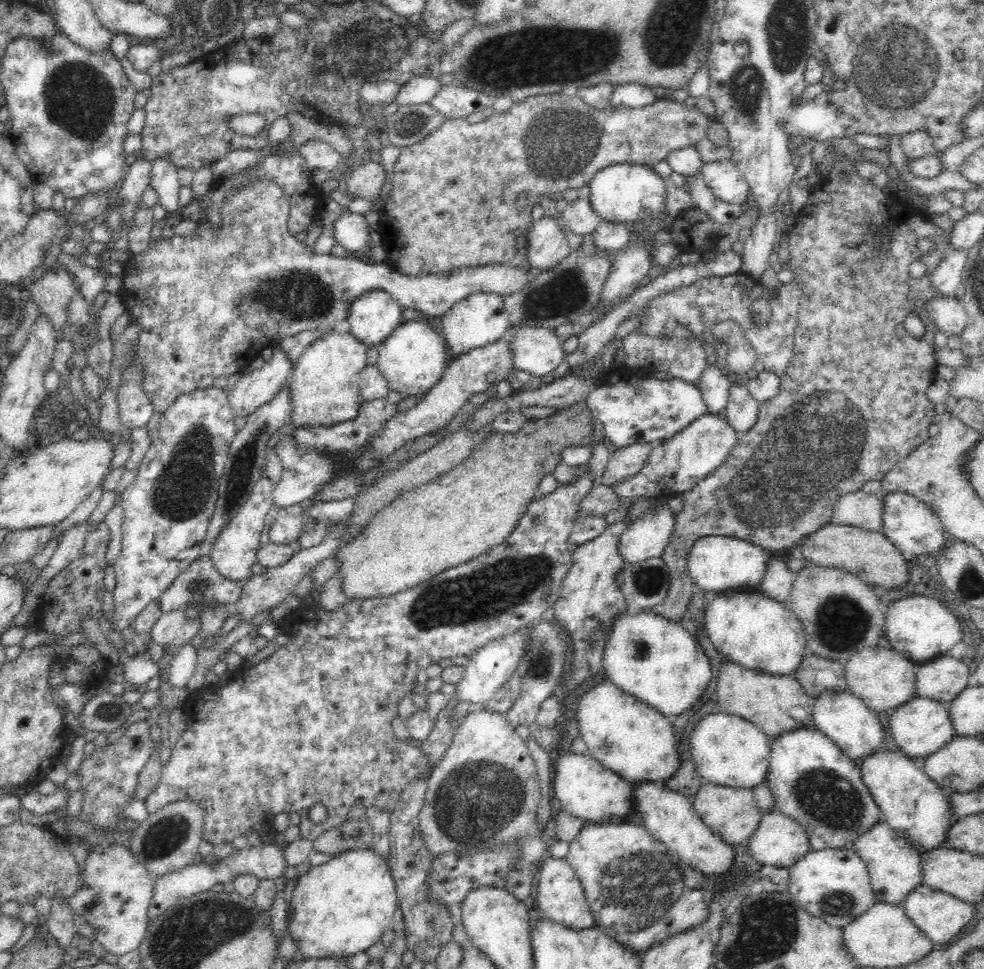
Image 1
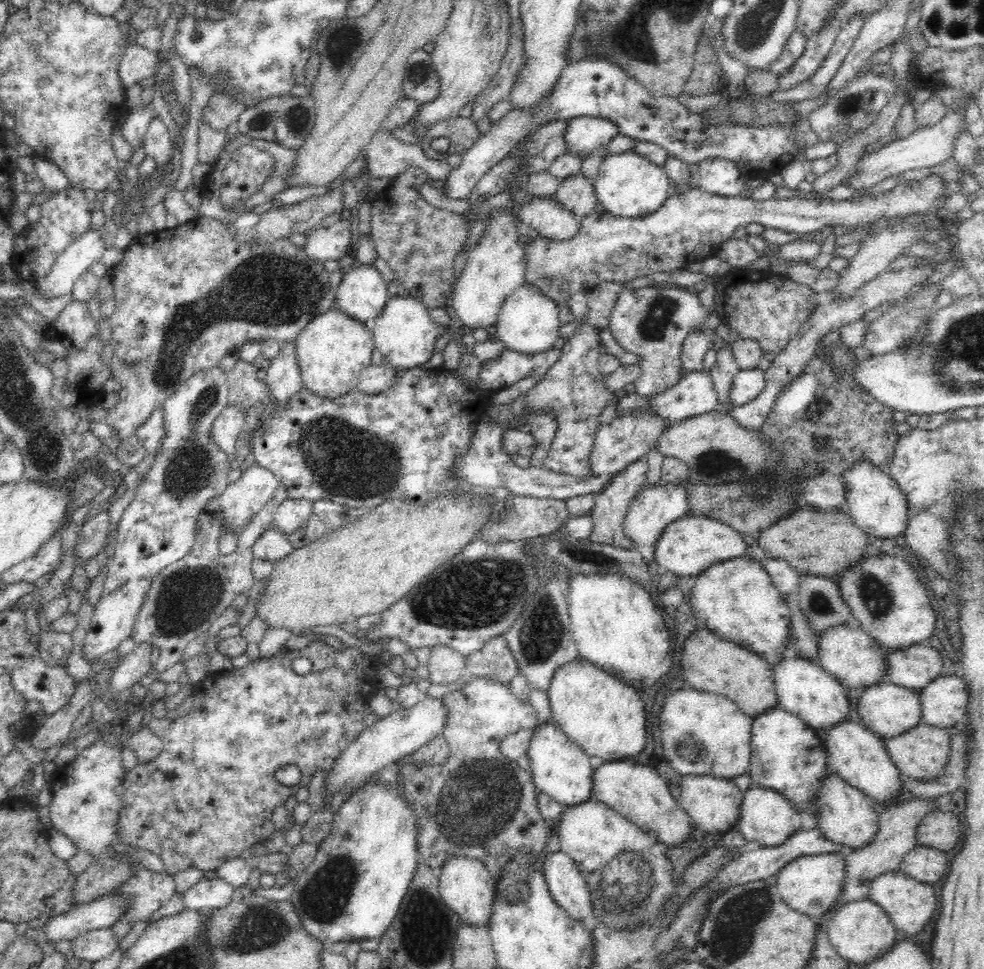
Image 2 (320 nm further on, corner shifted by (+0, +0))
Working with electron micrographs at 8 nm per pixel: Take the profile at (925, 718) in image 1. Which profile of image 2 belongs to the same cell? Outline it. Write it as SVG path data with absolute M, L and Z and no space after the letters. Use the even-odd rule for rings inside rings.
M886 679L863 688L860 696L856 698L855 706L859 714L859 722L881 738L894 738L896 734L902 734L904 730L910 730L912 726L920 723L918 692L890 683Z

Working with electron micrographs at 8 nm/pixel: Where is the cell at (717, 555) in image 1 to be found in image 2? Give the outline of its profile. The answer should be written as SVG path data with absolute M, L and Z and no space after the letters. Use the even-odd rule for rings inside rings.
M690 513L671 521L664 530L660 530L652 546L653 560L663 568L663 572L678 574L681 578L695 577L715 562L724 562L728 558L744 554L748 553L741 533L714 518L694 516Z

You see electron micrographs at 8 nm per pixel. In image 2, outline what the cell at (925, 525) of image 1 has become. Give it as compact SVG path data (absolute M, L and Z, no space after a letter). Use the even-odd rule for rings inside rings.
M869 461L856 462L852 468L841 474L844 483L845 514L867 535L880 538L896 538L906 529L911 514L908 514L908 503L896 481L890 478L885 468L877 467Z

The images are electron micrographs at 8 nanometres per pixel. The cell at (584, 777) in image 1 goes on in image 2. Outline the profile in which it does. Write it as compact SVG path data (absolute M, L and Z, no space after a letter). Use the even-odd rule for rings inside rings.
M551 720L539 723L530 736L528 750L530 773L537 790L545 792L553 801L569 806L591 799L592 766L589 754L572 742Z

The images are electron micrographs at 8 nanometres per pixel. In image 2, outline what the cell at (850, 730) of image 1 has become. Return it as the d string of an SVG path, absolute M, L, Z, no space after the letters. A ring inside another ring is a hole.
M798 655L795 658L784 658L773 666L772 672L778 708L799 716L815 730L847 720L849 700L846 698L846 688L828 674L818 661Z

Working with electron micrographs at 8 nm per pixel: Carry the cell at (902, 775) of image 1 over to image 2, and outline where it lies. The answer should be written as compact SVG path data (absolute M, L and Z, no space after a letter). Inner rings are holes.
M846 720L817 730L826 749L826 772L834 772L850 786L864 791L870 800L890 804L900 796L900 778L896 765L892 764L884 741L859 721Z

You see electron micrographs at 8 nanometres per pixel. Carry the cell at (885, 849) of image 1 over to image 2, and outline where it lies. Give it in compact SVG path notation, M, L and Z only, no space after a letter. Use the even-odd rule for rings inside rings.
M836 773L824 774L820 778L818 790L810 799L814 801L814 808L810 813L817 819L816 829L826 838L842 844L847 850L860 848L874 838L882 810L871 804L869 796L864 791L850 786Z

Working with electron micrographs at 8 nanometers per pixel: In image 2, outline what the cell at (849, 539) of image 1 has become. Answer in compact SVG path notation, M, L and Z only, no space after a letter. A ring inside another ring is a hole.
M801 507L770 527L758 530L754 536L759 555L788 561L802 575L836 578L842 570L856 564L868 548L868 535L855 526L843 510L838 509L820 511Z

